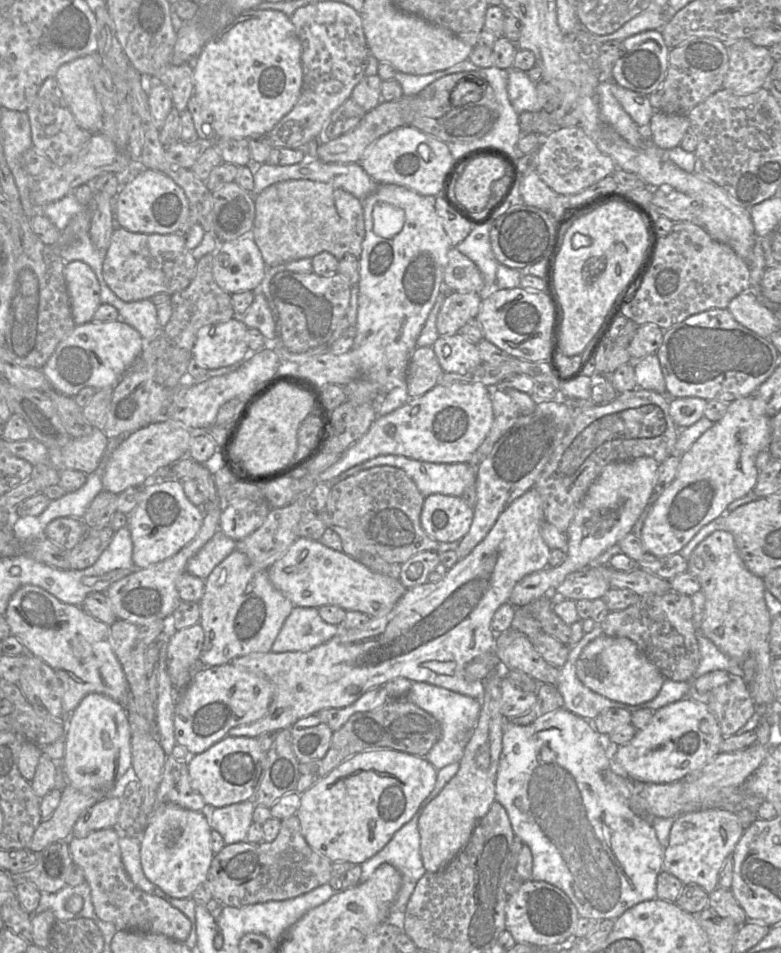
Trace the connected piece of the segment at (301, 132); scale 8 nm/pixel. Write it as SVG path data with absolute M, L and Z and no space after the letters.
M312 3L297 9L290 19L302 46L301 92L292 110L266 137L273 148L298 149L317 139L332 113L351 97L354 87L366 76L367 57L371 53L361 15L345 3Z

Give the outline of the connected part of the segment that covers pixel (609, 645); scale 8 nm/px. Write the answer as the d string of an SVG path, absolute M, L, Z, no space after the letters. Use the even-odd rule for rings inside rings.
M602 634L588 643L576 661L578 679L592 691L628 705L639 705L654 699L665 678L658 668L626 637Z

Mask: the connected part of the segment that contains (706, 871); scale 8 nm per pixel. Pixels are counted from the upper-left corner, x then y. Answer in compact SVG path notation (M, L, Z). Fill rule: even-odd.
M697 808L683 812L672 824L669 842L664 849L663 870L684 885L699 885L710 894L718 887L720 870L744 831L735 810Z

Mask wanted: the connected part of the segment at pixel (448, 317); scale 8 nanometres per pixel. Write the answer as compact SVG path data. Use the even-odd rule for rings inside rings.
M452 291L445 297L437 315L439 335L453 335L471 318L476 318L482 297L475 292Z

